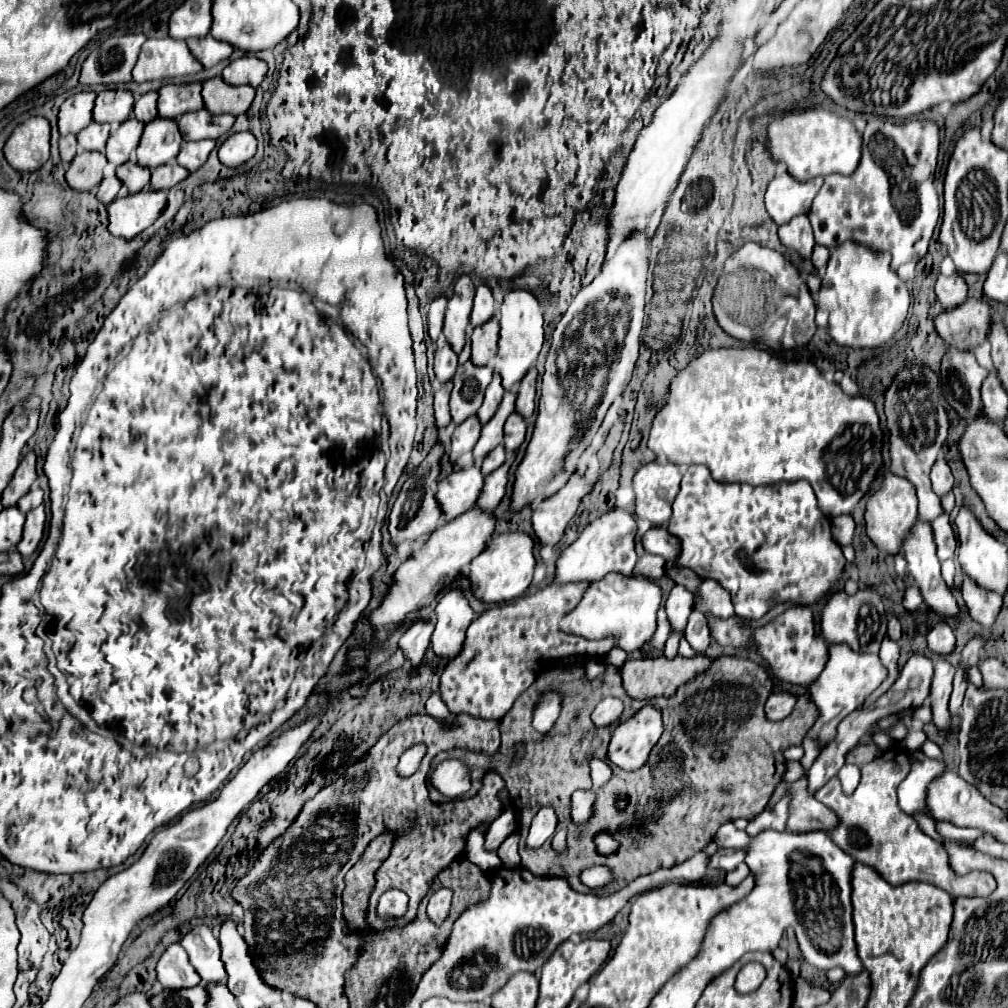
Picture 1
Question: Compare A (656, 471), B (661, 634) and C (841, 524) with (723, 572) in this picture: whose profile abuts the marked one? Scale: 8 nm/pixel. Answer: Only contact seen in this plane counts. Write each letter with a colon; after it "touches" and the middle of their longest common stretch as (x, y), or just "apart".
A: touches (674, 499)
B: apart
C: touches (832, 534)

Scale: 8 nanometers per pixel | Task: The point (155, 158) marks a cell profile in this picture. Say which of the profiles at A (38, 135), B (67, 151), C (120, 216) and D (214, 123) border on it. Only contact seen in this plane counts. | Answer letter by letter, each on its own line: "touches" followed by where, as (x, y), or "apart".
A: apart
B: apart
C: apart
D: touches (178, 129)

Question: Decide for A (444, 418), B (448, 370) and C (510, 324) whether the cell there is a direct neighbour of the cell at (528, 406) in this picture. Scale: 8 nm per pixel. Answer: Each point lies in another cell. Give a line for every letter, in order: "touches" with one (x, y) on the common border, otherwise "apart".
A: apart
B: apart
C: touches (523, 376)

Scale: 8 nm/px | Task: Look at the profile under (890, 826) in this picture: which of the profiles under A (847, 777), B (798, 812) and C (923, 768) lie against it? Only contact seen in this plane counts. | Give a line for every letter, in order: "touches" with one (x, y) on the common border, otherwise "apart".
A: touches (854, 789)
B: touches (832, 810)
C: touches (898, 787)

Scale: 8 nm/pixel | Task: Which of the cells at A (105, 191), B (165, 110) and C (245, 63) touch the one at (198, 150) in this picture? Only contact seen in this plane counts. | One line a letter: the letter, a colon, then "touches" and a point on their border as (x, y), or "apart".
A: apart
B: apart
C: apart

